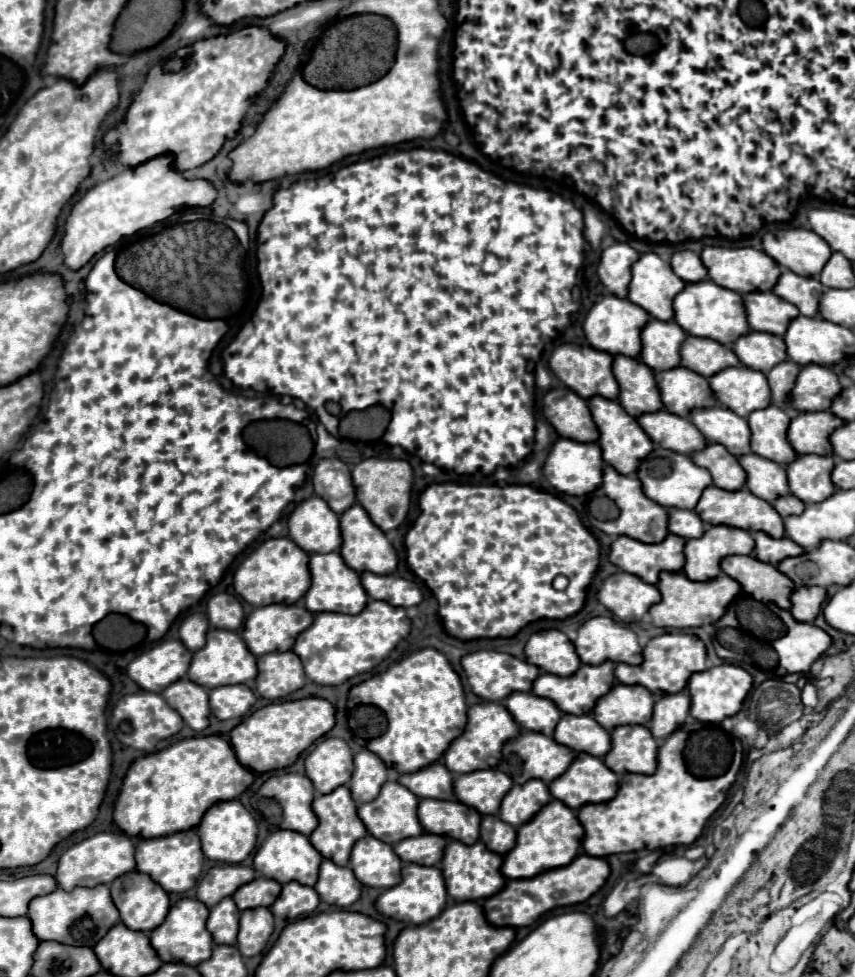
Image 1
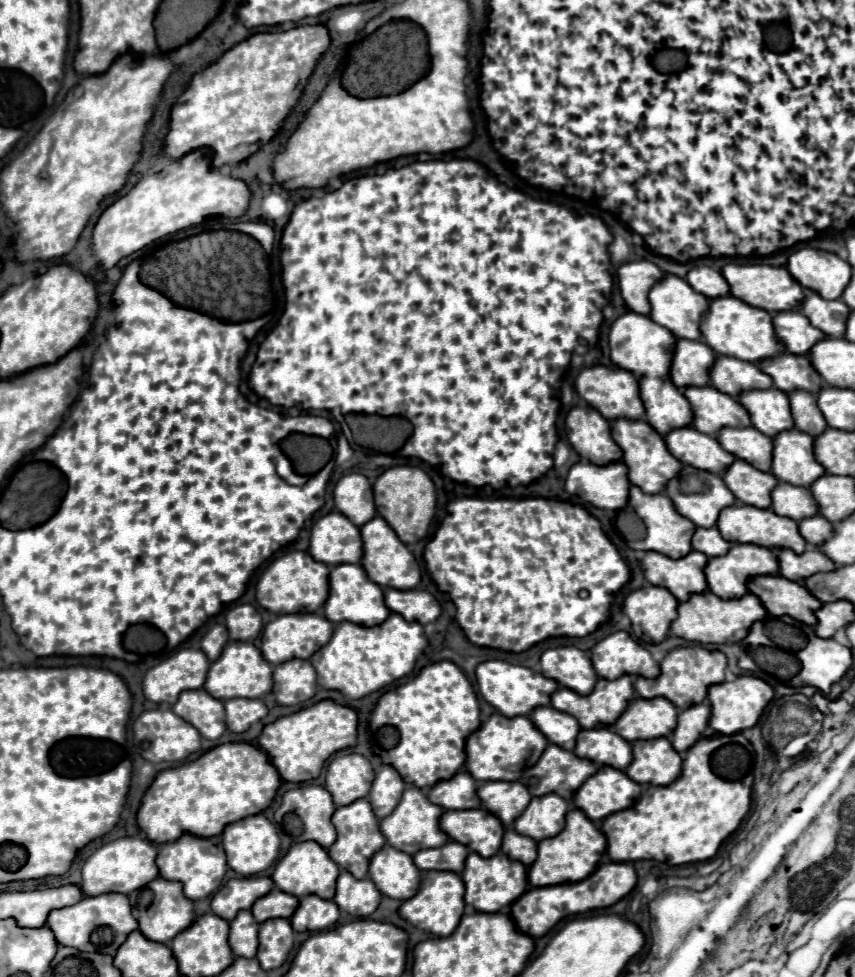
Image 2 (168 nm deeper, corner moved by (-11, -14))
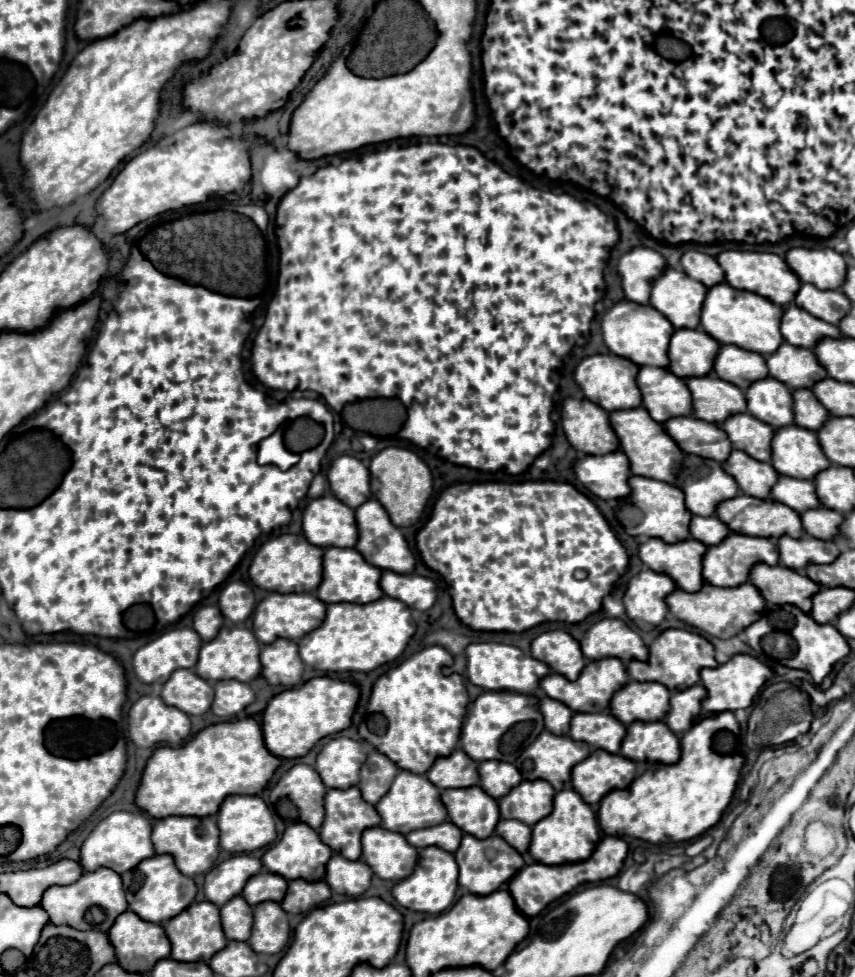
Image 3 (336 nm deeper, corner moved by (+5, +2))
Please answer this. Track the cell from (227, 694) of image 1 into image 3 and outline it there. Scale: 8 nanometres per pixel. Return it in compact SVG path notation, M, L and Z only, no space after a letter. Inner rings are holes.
M220 680L214 686L214 702L212 702L212 712L216 716L228 718L244 710L248 704L254 702L254 692L248 684L238 682L238 680Z

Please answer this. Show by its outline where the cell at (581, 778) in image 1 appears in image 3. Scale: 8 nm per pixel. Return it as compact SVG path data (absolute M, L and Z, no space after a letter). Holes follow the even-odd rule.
M604 750L592 752L572 770L572 784L588 804L600 802L612 790L628 788L634 778L636 764L632 760Z

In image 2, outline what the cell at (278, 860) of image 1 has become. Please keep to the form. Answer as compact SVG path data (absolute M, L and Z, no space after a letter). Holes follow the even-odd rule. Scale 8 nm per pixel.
M300 842L300 844L294 844L278 860L278 864L274 866L274 872L272 872L272 880L282 892L288 892L288 894L292 894L296 898L316 894L320 898L330 900L334 896L334 892L336 892L338 874L340 874L338 866L332 862L328 852L320 844L316 844L316 842Z

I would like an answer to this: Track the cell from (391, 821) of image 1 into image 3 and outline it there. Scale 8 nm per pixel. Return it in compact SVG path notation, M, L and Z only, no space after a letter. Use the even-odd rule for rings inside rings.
M402 770L396 776L390 792L376 804L376 810L382 816L382 826L392 832L400 832L400 834L408 834L418 828L436 826L436 824L446 822L446 818L448 818L446 806L440 800L440 790L434 784L428 784L426 776L414 774L408 770Z

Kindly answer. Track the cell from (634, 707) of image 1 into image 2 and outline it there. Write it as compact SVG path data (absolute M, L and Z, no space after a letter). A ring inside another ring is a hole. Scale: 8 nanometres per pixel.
M636 698L622 712L620 720L612 726L616 734L624 740L650 740L650 738L668 738L676 728L678 710L670 700L664 698Z

